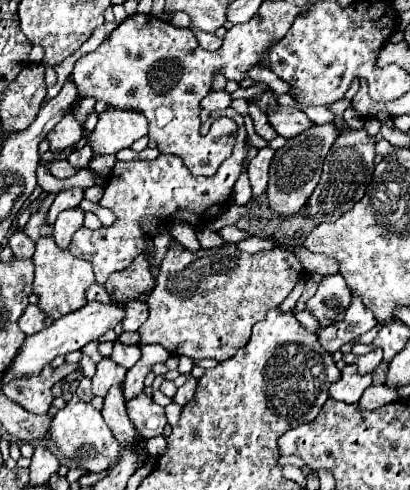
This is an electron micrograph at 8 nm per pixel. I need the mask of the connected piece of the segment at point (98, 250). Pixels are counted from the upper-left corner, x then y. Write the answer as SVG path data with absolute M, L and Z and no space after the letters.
M216 110L210 114L210 118L202 124L200 134L206 134L210 124L214 122L216 116L228 116L238 124L238 138L234 152L228 160L224 160L214 176L194 176L186 164L182 162L180 156L174 154L160 154L156 160L134 160L134 162L116 162L114 172L110 172L102 196L102 206L110 208L116 214L114 224L102 226L98 230L90 228L78 228L74 232L72 242L70 242L70 252L78 258L84 258L92 262L94 266L94 276L98 284L106 284L108 276L112 272L118 272L122 268L128 268L132 260L140 254L146 254L146 242L150 236L142 230L142 218L150 216L160 222L186 222L192 228L206 226L210 220L214 220L230 202L234 184L238 176L248 168L250 160L256 156L258 148L248 146L246 142L246 128L244 128L244 118L232 110Z

